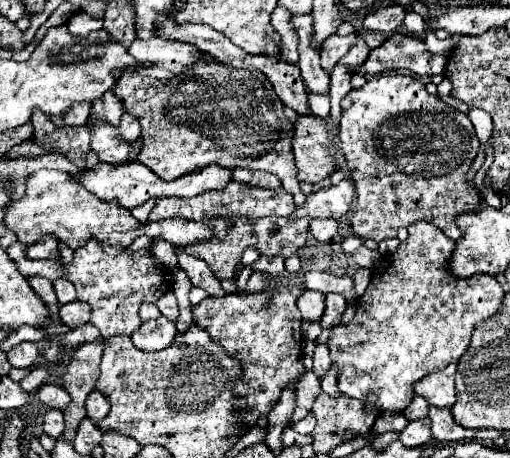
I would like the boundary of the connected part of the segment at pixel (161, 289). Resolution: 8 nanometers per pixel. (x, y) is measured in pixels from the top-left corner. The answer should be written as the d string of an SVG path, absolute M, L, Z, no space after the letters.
M87 241L83 247L75 249L73 263L65 265L65 277L77 287L77 299L87 301L93 307L91 325L101 331L101 337L109 339L115 335L133 335L135 325L141 325L139 307L141 303L155 303L161 293L167 293L171 287L169 271L153 261L155 255L147 251L137 251L127 257L127 251L121 251L117 257L103 253L97 241Z

